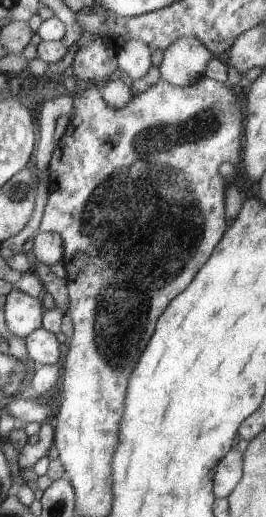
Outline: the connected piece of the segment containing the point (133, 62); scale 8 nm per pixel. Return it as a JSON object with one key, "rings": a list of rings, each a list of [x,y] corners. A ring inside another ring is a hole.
{"rings":[[[132,38],[126,41],[118,52],[120,73],[126,73],[133,81],[144,77],[153,66],[151,52],[151,49],[140,39]]]}

